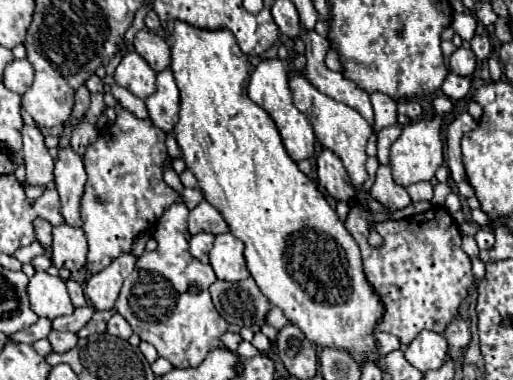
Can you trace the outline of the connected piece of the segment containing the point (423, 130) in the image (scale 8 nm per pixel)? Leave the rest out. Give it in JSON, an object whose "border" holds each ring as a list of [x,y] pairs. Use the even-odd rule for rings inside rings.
{"border":[[[434,115],[428,119],[420,119],[414,123],[404,125],[402,135],[396,139],[390,151],[390,167],[396,183],[400,185],[412,185],[418,181],[430,181],[436,173],[436,169],[444,163],[444,151],[442,151],[442,117]]]}

